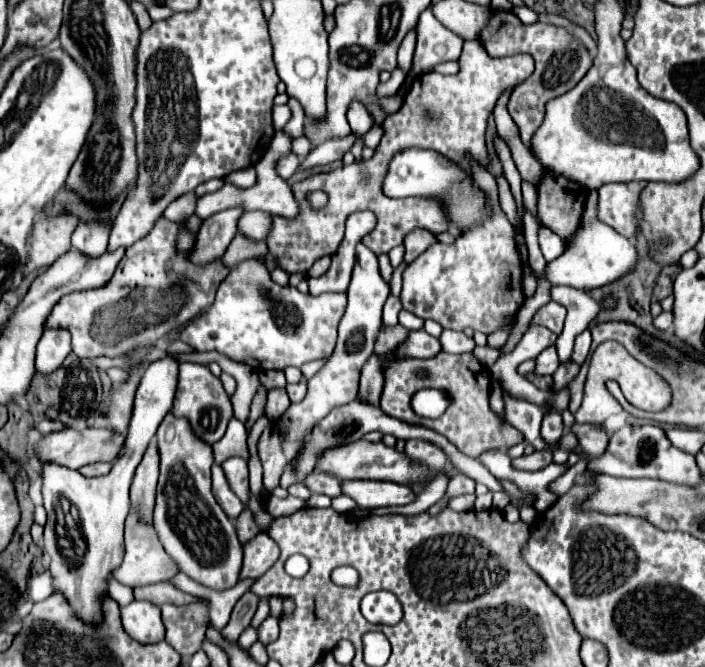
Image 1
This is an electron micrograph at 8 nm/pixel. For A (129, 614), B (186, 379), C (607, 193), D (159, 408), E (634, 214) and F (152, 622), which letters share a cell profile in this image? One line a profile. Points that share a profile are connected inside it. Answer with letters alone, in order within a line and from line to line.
A F
B
C E
D

